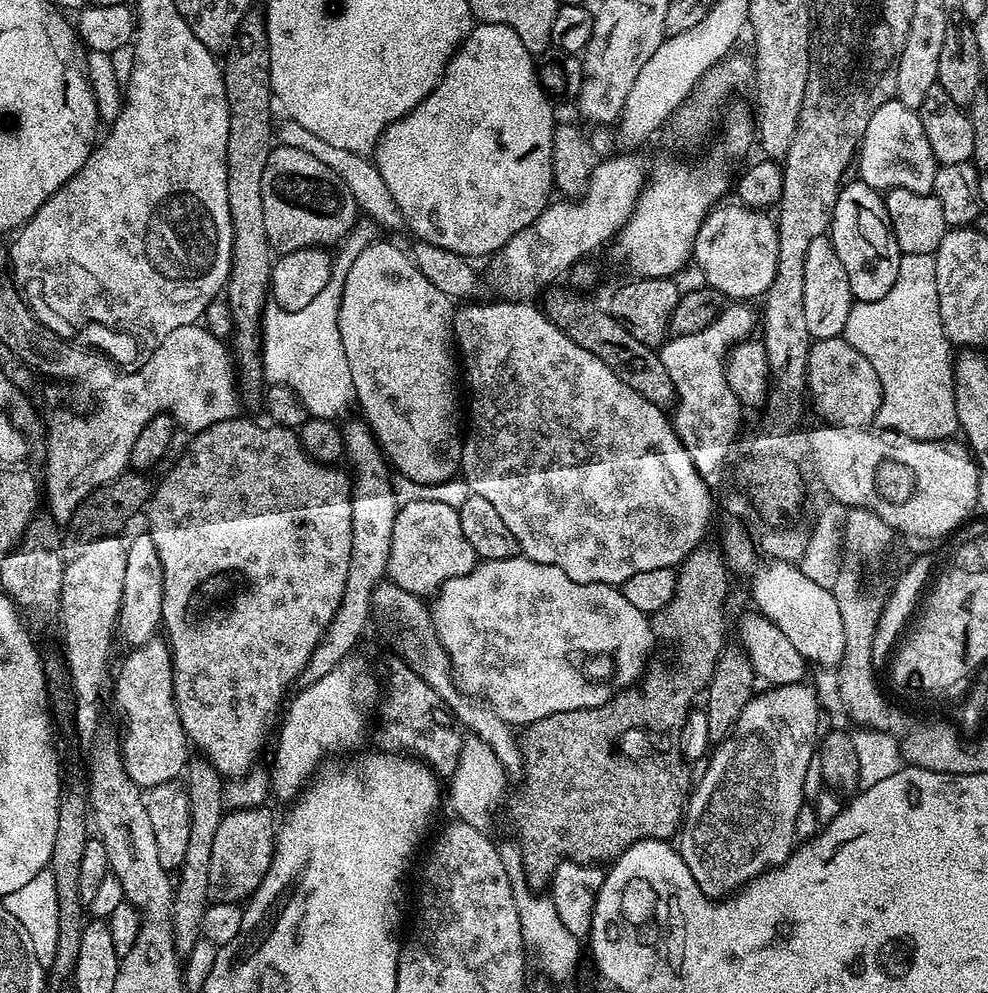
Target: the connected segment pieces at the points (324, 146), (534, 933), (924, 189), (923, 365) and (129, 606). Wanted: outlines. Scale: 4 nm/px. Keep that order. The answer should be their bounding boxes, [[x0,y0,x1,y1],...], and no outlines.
[[279,118,405,229],[499,839,581,968],[859,98,937,194],[843,255,960,440],[116,530,162,649]]

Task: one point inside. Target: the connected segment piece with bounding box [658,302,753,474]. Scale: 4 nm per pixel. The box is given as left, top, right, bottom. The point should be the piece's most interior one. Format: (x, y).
(707, 419)

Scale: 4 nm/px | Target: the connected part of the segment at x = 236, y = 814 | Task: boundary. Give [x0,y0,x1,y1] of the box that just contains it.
[208,806,277,904]

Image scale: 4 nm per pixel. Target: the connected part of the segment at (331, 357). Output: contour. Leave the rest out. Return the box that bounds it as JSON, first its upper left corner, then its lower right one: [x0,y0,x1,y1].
[260,223,378,421]

